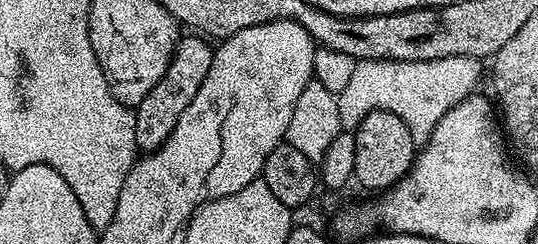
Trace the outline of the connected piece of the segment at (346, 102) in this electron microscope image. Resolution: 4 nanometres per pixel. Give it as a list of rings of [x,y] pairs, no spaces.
[[[451,56],[426,61],[357,61],[348,86],[336,95],[342,131],[355,132],[370,111],[390,111],[410,127],[411,137],[416,144],[423,145],[446,112],[477,90],[475,88],[483,71],[485,74],[485,62],[474,56]]]

